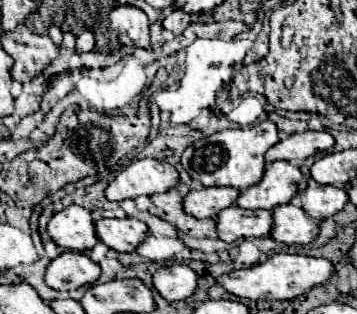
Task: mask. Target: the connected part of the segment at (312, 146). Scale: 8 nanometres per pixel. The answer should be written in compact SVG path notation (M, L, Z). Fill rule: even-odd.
M304 131L284 137L280 143L268 149L266 161L304 161L308 157L314 157L318 153L330 151L334 147L334 137L328 131Z

